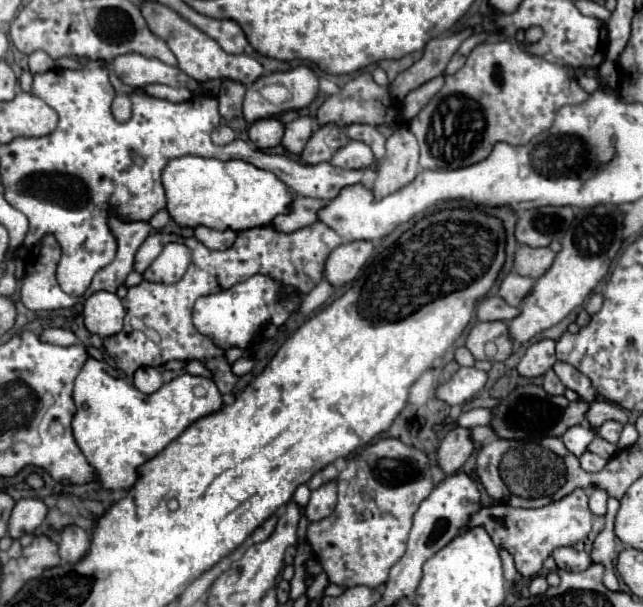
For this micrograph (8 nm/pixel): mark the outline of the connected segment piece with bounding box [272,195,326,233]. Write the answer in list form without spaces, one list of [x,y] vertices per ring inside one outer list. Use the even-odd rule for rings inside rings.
[[[294,195],[292,203],[290,203],[290,213],[276,215],[272,221],[272,227],[276,231],[282,231],[282,233],[290,233],[290,231],[296,231],[300,227],[306,227],[306,225],[316,221],[316,211],[324,205],[326,203],[322,199]]]

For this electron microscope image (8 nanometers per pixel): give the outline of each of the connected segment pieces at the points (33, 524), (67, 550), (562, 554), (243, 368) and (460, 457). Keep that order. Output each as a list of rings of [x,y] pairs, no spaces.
[[[20,499],[8,519],[8,535],[20,539],[26,533],[34,533],[46,517],[46,505],[40,499]]]
[[[68,525],[60,531],[60,543],[58,543],[58,553],[62,563],[76,563],[86,555],[90,545],[90,535],[82,531],[76,525]]]
[[[560,547],[552,553],[552,557],[556,559],[558,569],[566,569],[566,571],[584,571],[592,565],[590,555],[584,551],[576,551],[574,547]]]
[[[242,357],[242,359],[238,359],[238,361],[232,365],[232,373],[234,373],[234,375],[244,375],[244,373],[248,373],[252,367],[254,367],[254,359],[252,359],[252,357]]]
[[[454,427],[440,441],[438,467],[442,469],[444,475],[454,475],[472,455],[472,451],[474,451],[474,445],[468,439],[468,429]]]

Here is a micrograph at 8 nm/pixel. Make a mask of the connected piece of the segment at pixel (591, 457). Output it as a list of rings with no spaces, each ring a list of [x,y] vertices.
[[[584,451],[582,457],[580,457],[580,465],[582,465],[582,469],[584,469],[584,471],[590,471],[590,473],[600,471],[606,463],[608,463],[606,459],[602,459],[602,457],[598,457],[598,455],[590,453],[590,451]]]

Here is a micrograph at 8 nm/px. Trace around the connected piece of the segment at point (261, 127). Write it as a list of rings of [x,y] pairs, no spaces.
[[[258,119],[248,129],[248,137],[258,149],[270,149],[280,145],[282,133],[284,129],[278,119]]]

